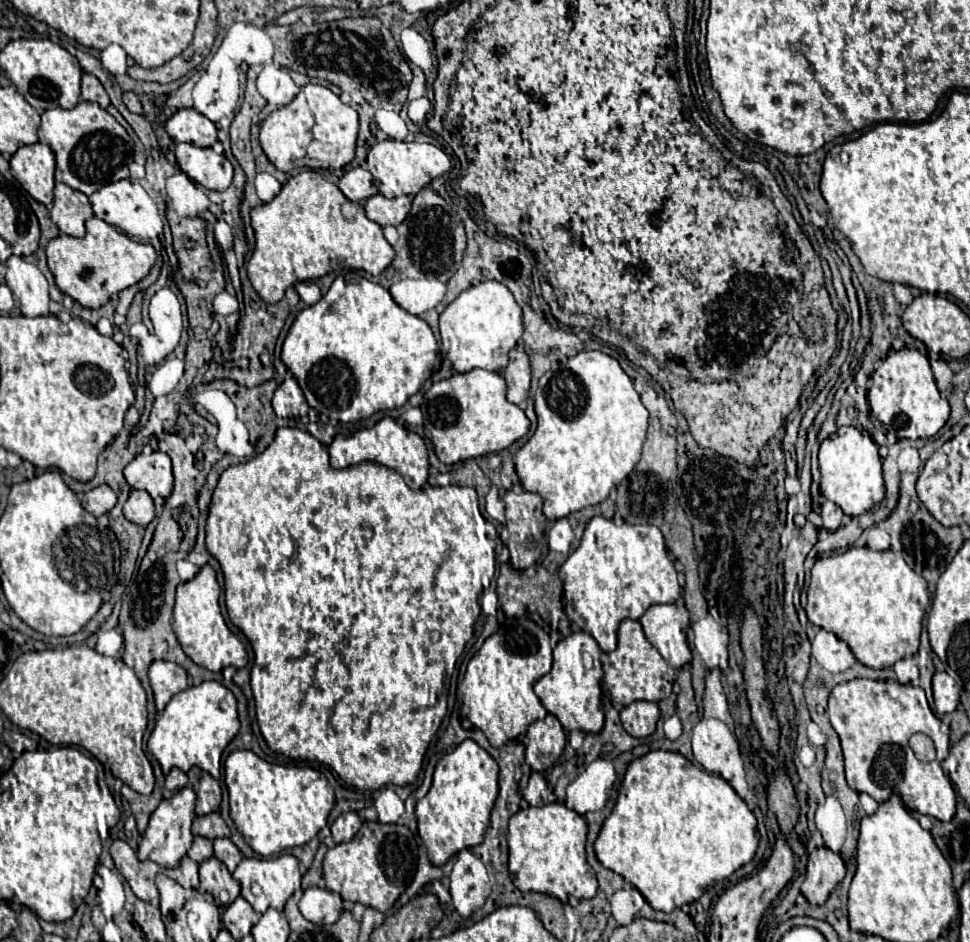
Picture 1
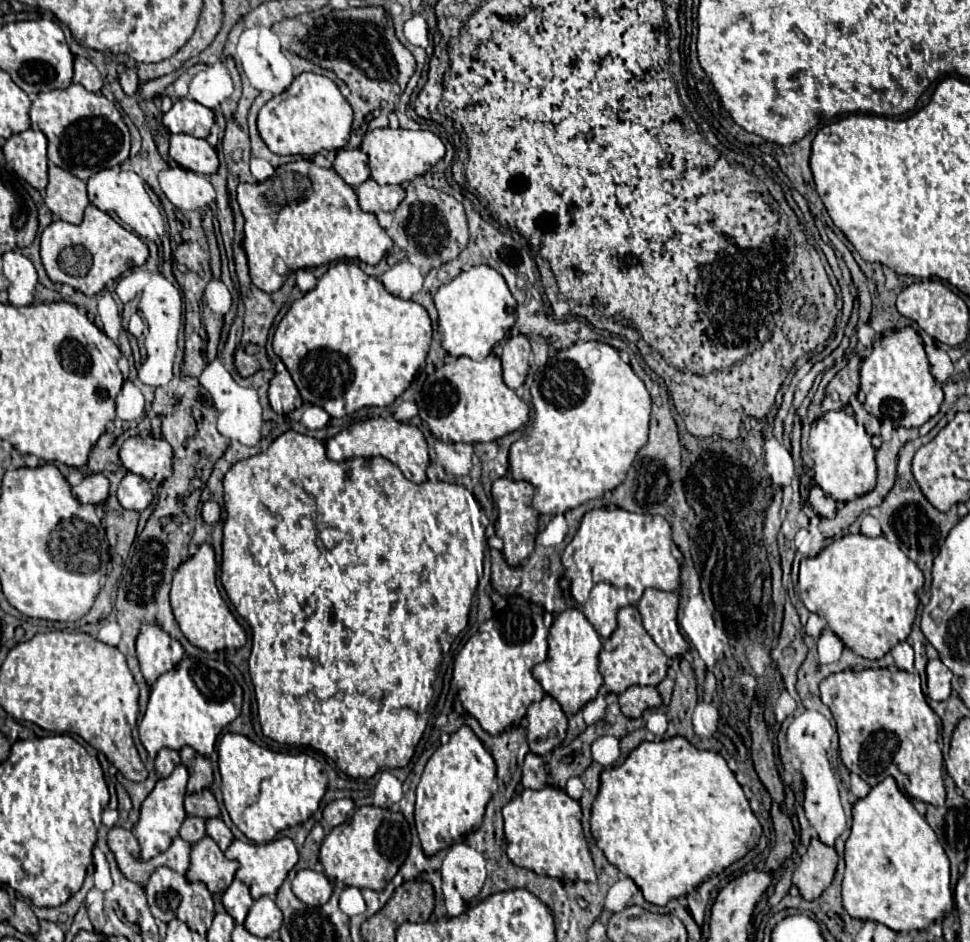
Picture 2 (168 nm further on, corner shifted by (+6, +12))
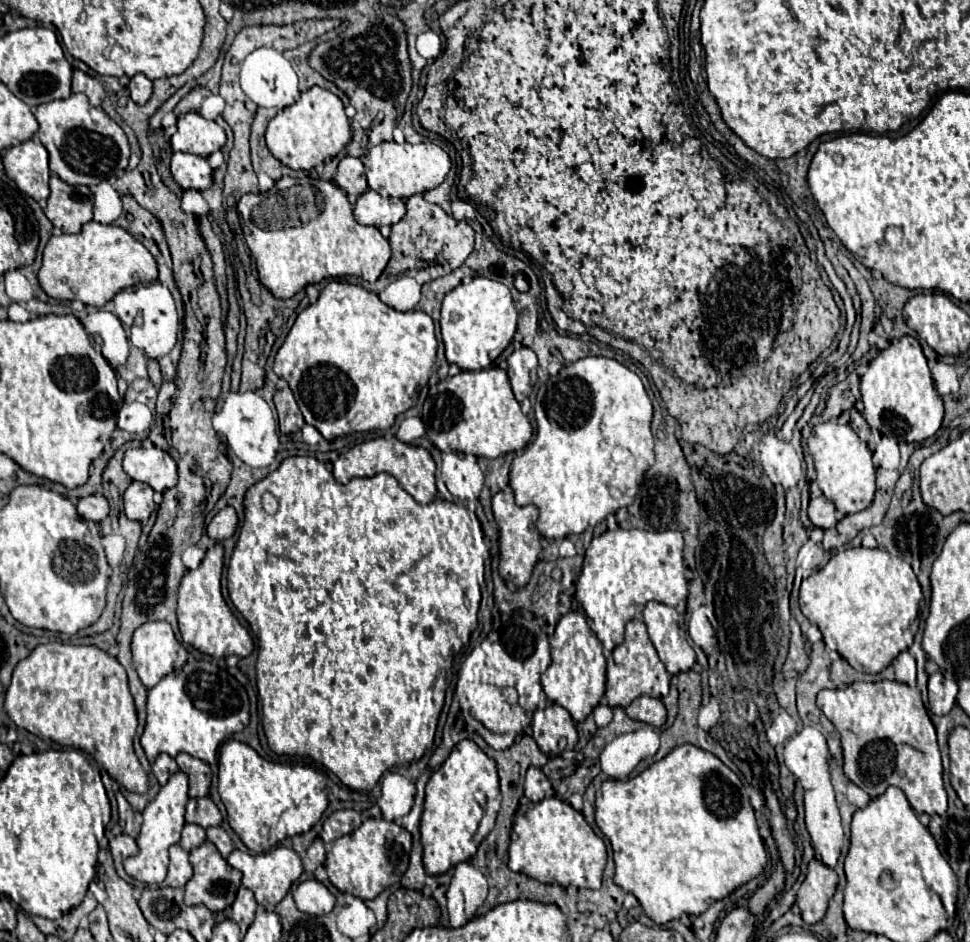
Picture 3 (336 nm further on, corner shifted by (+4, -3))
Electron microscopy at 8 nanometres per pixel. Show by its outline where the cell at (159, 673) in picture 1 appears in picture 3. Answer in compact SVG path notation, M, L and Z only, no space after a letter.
M149 622L137 628L131 642L135 670L147 690L187 662L187 650L177 642L165 622Z

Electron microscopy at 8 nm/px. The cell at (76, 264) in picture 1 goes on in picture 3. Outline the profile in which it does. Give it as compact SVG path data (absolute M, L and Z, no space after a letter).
M87 222L79 234L51 236L43 250L39 284L55 300L81 300L87 306L105 306L123 288L157 278L157 262L151 252L129 232L117 226Z

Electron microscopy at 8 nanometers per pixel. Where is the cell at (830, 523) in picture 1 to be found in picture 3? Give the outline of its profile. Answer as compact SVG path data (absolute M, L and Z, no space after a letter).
M819 496L819 498L811 498L809 502L809 520L827 530L827 528L835 528L839 516L837 516L837 508L831 500L825 500L825 496Z

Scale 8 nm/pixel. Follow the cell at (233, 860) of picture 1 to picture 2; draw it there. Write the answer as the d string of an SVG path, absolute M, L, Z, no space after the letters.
M219 817L207 819L207 835L213 837L213 841L221 847L221 851L225 851L233 841L233 833L229 831L229 827Z

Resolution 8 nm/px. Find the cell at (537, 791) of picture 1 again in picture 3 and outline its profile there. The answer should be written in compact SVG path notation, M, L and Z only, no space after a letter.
M531 766L525 776L525 796L531 802L541 802L543 798L547 798L551 794L553 794L553 788L551 788L547 776L543 774L543 770Z

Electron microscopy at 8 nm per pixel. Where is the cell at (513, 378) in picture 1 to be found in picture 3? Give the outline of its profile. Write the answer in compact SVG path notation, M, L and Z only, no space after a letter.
M517 348L507 358L507 374L511 380L511 388L515 398L521 402L533 392L533 386L537 382L537 356L531 348Z

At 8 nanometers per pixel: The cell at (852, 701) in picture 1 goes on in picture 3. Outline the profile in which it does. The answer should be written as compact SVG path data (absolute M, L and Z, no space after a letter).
M879 680L879 682L853 682L847 688L821 690L817 694L817 706L833 722L841 736L841 748L845 758L845 776L865 790L871 798L881 796L889 786L897 786L905 792L911 808L917 814L939 814L947 812L947 792L943 788L943 766L941 752L935 734L935 726L921 702L921 692L901 682Z

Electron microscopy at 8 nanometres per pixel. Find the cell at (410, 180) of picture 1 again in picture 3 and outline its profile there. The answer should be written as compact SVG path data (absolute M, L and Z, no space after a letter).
M381 142L377 146L373 146L363 158L361 162L365 164L365 172L367 172L367 182L369 188L379 192L381 196L389 196L389 198L409 198L413 194L423 194L431 188L437 188L449 168L451 168L451 160L449 156L435 144L397 144L397 142Z

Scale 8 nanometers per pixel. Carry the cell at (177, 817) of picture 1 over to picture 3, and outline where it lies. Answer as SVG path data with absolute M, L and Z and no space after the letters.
M177 772L169 778L169 782L165 786L161 786L157 798L143 810L143 824L141 824L141 832L137 836L137 846L139 846L139 854L133 858L127 858L123 862L125 872L143 882L143 884L161 884L165 880L167 874L167 862L169 862L169 846L179 842L181 830L185 826L185 804L187 804L189 796L187 796L187 776L183 772Z

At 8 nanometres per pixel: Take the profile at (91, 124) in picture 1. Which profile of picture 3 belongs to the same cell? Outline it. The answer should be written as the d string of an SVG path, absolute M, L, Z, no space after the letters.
M71 94L65 100L53 100L49 104L41 104L35 108L35 118L39 122L37 140L47 148L49 152L49 170L57 174L63 182L71 186L97 186L103 180L115 180L119 178L129 162L129 142L125 132L119 128L115 120L111 120L101 108L95 108L89 104L87 96Z

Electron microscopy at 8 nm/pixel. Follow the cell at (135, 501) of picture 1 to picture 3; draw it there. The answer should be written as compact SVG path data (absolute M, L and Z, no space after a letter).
M131 482L131 486L123 494L125 500L125 514L129 520L137 520L145 524L155 510L153 502L153 488L143 482Z

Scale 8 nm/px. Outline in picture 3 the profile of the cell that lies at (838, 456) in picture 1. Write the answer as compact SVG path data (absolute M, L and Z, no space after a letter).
M835 422L817 424L807 440L807 446L815 462L817 484L825 498L831 500L841 514L855 514L871 506L875 496L875 466L871 462L871 450L851 426Z

